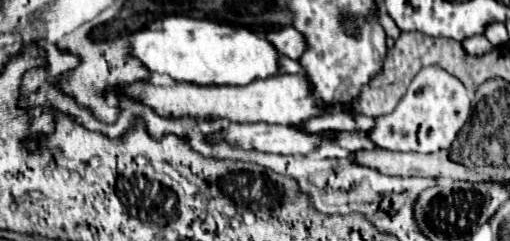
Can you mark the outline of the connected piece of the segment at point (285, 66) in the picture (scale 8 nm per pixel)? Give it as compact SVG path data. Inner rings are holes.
M280 56L279 58L279 74L289 73L297 74L303 72L302 66L298 63L298 60L290 59L286 56Z

